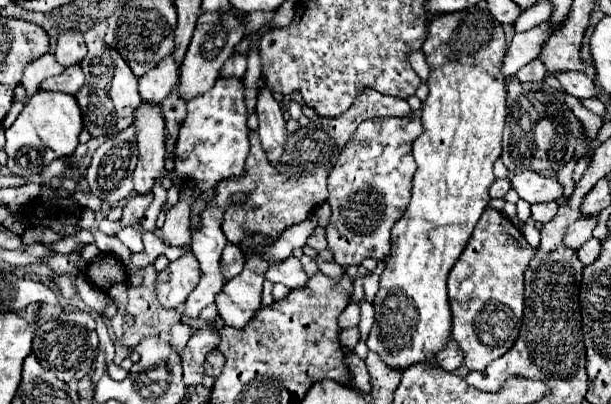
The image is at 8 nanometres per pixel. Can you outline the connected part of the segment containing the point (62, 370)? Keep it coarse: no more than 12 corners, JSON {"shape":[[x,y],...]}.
{"shape":[[62,321],[36,329],[32,353],[66,383],[88,375],[88,329]]}

